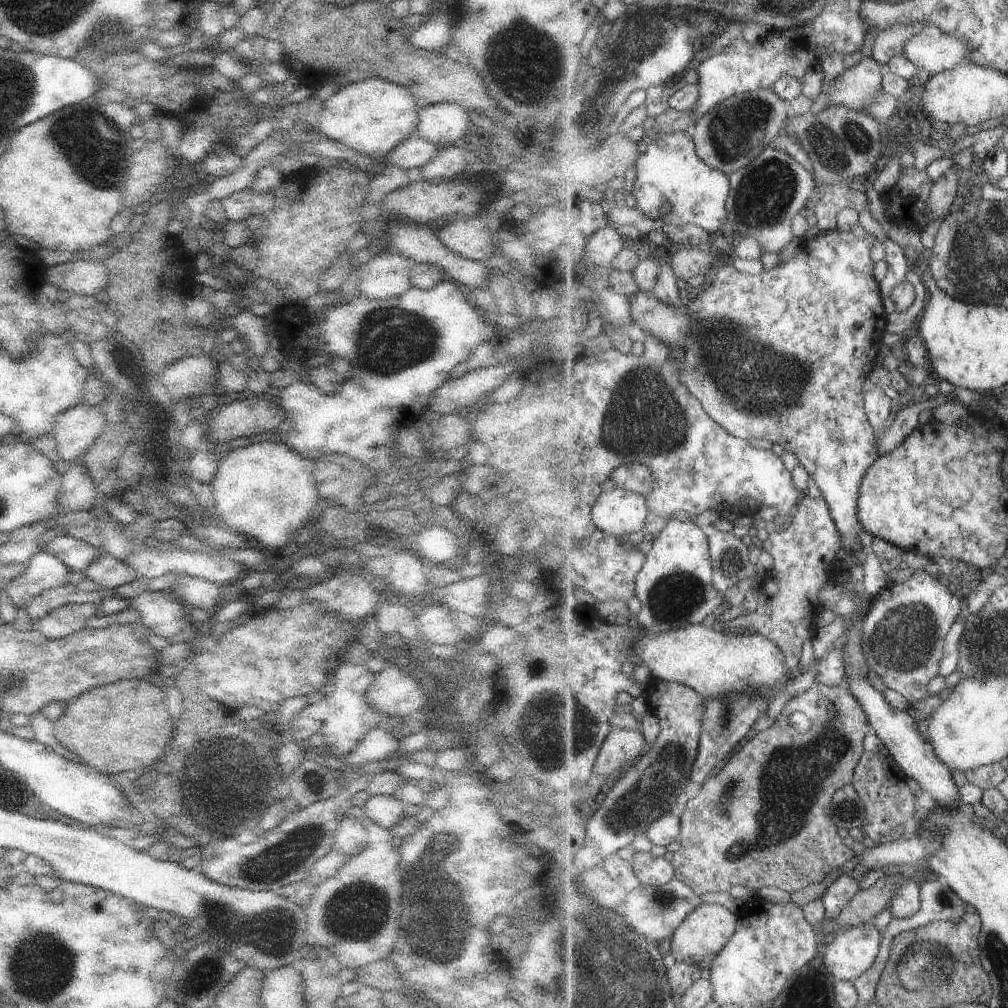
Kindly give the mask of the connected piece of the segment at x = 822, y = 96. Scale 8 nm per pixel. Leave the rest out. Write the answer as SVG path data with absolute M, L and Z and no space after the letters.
M873 57L863 60L832 81L825 81L809 113L818 113L829 105L843 105L856 111L865 111L884 90L881 63Z

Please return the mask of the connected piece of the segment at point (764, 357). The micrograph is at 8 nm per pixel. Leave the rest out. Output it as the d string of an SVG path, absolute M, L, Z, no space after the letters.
M857 224L850 232L843 232L839 229L828 230L822 232L814 239L807 239L804 235L804 247L802 253L797 255L795 260L788 263L777 264L768 270L762 270L756 275L749 275L744 272L739 272L730 264L729 259L723 259L718 262L710 274L710 281L704 291L695 299L689 301L686 306L673 306L668 303L661 302L651 291L637 291L628 297L631 303L631 316L645 334L651 333L659 337L663 342L671 345L672 348L684 348L685 361L682 363L684 368L681 371L681 382L693 393L704 406L709 416L713 417L725 430L733 436L747 439L765 439L773 444L779 444L784 448L784 451L792 452L798 456L798 461L806 472L809 478L815 480L823 493L824 499L827 501L831 516L838 526L842 546L852 553L858 553L858 557L851 557L850 563L844 568L841 573L846 573L847 582L841 583L845 588L849 587L856 591L855 597L849 597L855 606L860 602L859 596L863 594L862 584L859 582L852 583L851 574L857 566L867 566L873 562L873 557L869 553L869 549L861 544L861 534L865 531L865 527L858 513L860 505L860 490L861 483L864 481L868 470L877 462L881 456L878 452L878 438L874 431L873 425L866 415L863 384L867 382L871 370L879 364L879 356L881 350L881 340L885 336L885 332L889 326L889 313L886 311L884 300L882 298L882 290L879 290L879 282L873 276L873 258L871 258L871 248L875 244L875 236L871 236L861 224Z

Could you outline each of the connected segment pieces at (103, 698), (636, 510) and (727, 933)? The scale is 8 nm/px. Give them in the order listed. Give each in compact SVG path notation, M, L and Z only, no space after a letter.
M119 679L86 690L69 704L63 704L62 715L53 723L52 734L56 741L75 753L85 764L104 775L154 766L164 755L172 740L175 720L167 713L167 690L141 679Z
M609 485L593 506L593 522L606 533L623 537L642 530L650 513L646 496L623 487Z
M703 903L679 925L670 941L670 953L675 962L668 968L668 979L674 992L682 995L694 982L704 977L716 956L738 930L738 917L727 907Z

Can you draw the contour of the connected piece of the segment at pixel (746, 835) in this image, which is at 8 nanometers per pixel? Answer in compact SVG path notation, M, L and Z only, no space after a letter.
M847 682L832 687L821 683L815 683L809 690L799 693L793 697L783 709L783 712L775 719L774 723L765 730L759 731L749 739L740 750L734 754L724 766L715 774L709 777L707 782L690 795L686 809L682 814L682 831L679 835L681 848L674 852L672 863L676 870L676 878L690 886L697 894L712 893L715 891L728 891L733 886L747 886L758 890L763 886L775 886L785 890L789 894L797 892L799 888L807 888L815 882L823 882L833 870L849 866L855 854L851 848L843 844L843 831L833 822L832 802L836 792L851 784L854 779L857 765L864 756L864 740L867 736L869 717L861 703L850 690Z

